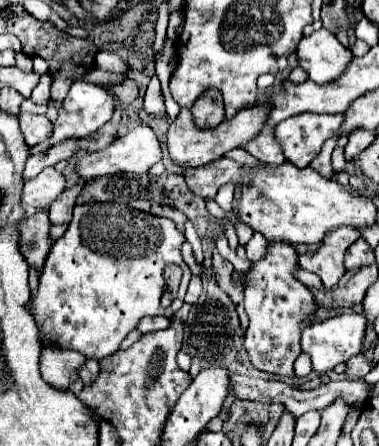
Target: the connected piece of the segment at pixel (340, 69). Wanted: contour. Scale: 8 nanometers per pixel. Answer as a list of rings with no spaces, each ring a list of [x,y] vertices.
[[[317,29],[299,41],[297,57],[311,81],[317,85],[327,85],[337,81],[347,71],[353,53],[341,45],[341,41],[331,31]]]

